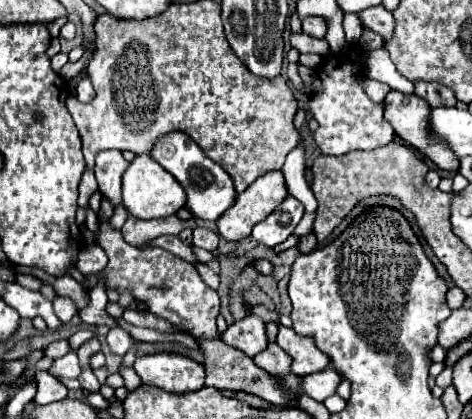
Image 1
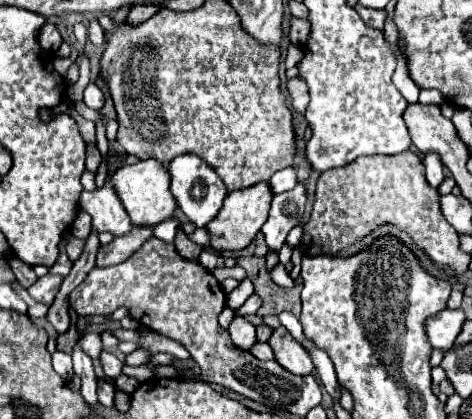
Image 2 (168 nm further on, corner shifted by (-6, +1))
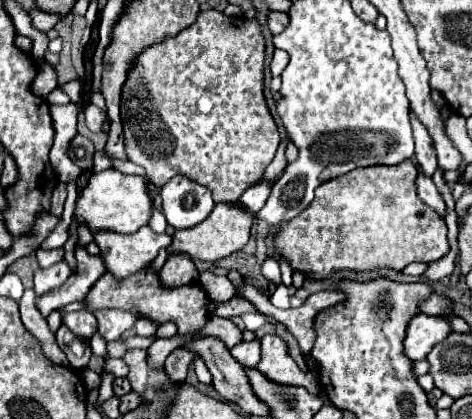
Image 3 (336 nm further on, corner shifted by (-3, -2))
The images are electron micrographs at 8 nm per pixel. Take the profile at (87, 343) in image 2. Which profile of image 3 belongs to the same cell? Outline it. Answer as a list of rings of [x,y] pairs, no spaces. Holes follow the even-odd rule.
[[[105,308],[93,312],[97,322],[99,322],[99,334],[109,342],[109,340],[119,340],[121,334],[129,328],[133,328],[137,314],[129,310],[115,310],[115,308]]]

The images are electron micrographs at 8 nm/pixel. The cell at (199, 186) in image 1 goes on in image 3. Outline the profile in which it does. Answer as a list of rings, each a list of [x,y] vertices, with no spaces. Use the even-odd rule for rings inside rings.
[[[181,176],[171,178],[161,188],[161,198],[163,198],[163,214],[169,226],[177,230],[197,226],[211,214],[215,206],[209,188],[197,186],[195,182],[189,182],[189,178]]]

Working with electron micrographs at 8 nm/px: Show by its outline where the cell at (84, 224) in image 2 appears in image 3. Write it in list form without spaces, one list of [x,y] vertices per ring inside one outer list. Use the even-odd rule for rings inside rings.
[[[38,248],[36,250],[36,257],[40,268],[47,268],[53,264],[59,262],[63,258],[63,250],[53,249],[53,250],[43,250]]]

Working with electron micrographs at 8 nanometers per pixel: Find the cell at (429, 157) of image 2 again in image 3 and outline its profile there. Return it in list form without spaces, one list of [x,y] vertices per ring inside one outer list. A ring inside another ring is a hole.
[[[411,114],[411,122],[413,122],[413,134],[415,134],[415,158],[423,174],[433,176],[433,172],[437,170],[437,156],[435,156],[429,132],[425,130],[425,126],[421,126],[421,122],[417,122],[417,118],[413,118],[413,114]]]

